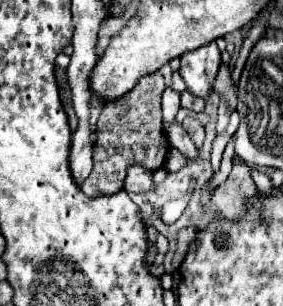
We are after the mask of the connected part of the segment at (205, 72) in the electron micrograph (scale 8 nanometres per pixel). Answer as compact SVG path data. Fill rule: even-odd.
M212 41L196 51L184 53L180 57L180 61L182 61L180 75L182 75L188 91L198 97L208 97L208 93L212 91L212 83L218 73L218 67L222 63L216 43Z

